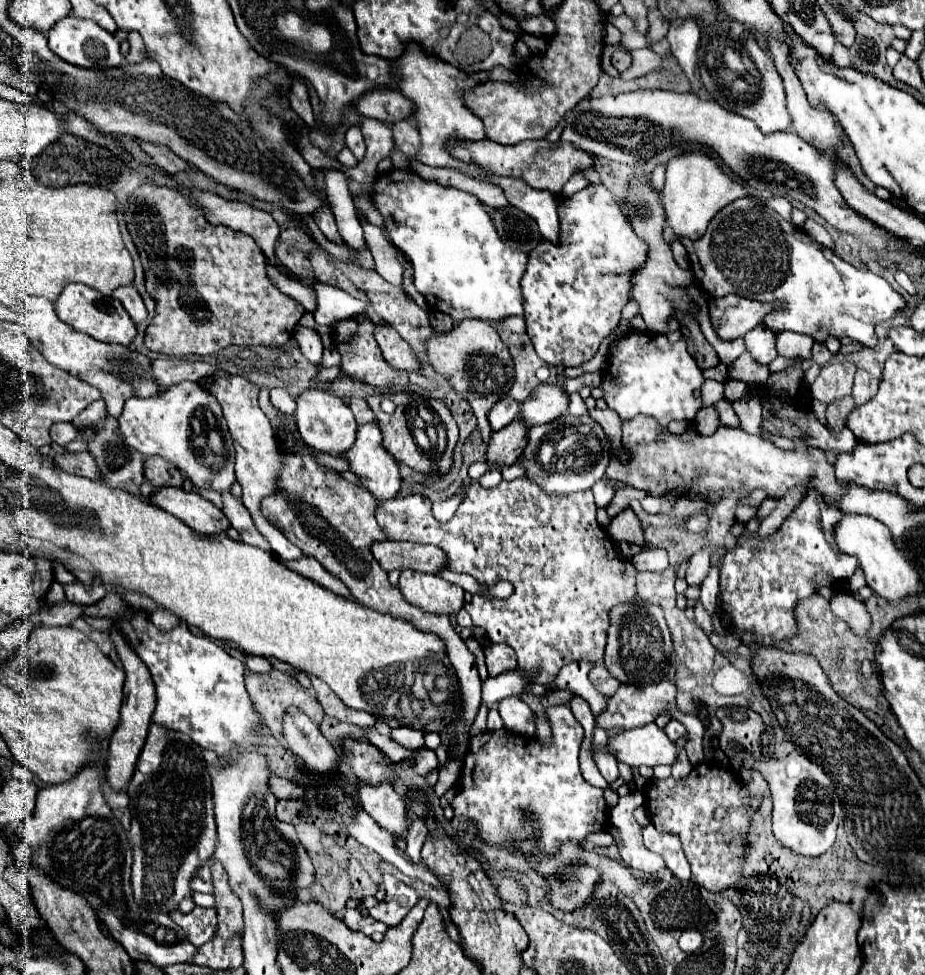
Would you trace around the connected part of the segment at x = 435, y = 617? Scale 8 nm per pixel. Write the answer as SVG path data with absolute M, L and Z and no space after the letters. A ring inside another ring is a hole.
M281 448L283 456L285 456L285 472L283 472L283 478L281 478L281 488L277 488L277 492L273 492L273 496L265 496L265 500L261 502L261 512L265 512L265 518L273 524L277 524L277 528L281 528L281 532L285 532L285 536L303 550L305 556L311 556L315 560L319 560L333 576L337 576L347 588L349 592L365 606L369 608L375 608L379 612L389 612L391 616L395 618L405 618L405 620L413 620L413 624L417 628L425 628L425 632L435 632L447 646L447 654L449 654L449 660L457 672L457 678L459 678L459 684L461 684L461 694L463 694L463 712L461 712L461 718L445 732L441 732L441 738L443 738L443 744L445 746L453 746L453 744L461 744L461 742L467 742L469 740L469 728L475 720L475 714L477 714L477 708L481 704L481 680L479 680L479 674L477 674L477 664L475 664L475 658L473 654L467 650L463 638L455 632L453 624L451 624L451 618L447 614L431 614L431 612L421 612L421 608L405 602L405 598L401 598L401 590L399 586L391 586L389 584L389 578L387 578L387 572L383 568L379 568L377 560L373 558L371 554L371 544L377 542L377 540L387 540L385 532L381 532L373 512L375 512L375 498L363 490L361 486L355 486L347 480L343 480L339 476L339 472L327 468L327 466L321 466L315 458L315 450L313 448L303 448L301 452L291 452L291 450L285 450Z

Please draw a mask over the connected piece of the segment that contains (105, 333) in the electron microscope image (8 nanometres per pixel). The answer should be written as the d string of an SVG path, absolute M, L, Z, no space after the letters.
M69 284L65 292L61 292L59 300L55 302L55 312L71 328L77 328L79 332L85 332L101 342L115 342L115 344L129 346L137 334L137 328L131 316L125 312L119 300L111 296L103 296L101 292L93 288L85 288L85 284Z

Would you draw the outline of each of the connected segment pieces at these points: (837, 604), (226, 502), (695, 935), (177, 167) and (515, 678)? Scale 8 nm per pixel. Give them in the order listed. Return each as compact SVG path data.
M837 594L831 600L831 610L835 616L845 620L855 636L865 636L871 628L871 616L865 608L865 602L857 600L851 594Z
M229 492L221 496L223 496L223 514L229 518L229 524L241 534L241 540L261 550L271 550L265 536L257 532L257 526L253 524L253 518L249 516L249 510L243 506L243 502L235 500Z
M689 928L689 930L683 930L681 934L683 936L679 938L679 946L683 948L683 952L693 954L693 952L697 952L701 948L701 944L703 944L703 932L701 930Z
M139 142L139 146L141 146L141 150L143 150L145 154L149 154L149 156L153 158L153 162L155 162L159 168L163 168L163 170L167 170L167 172L171 172L171 174L183 172L183 170L187 168L187 162L181 160L173 150L165 148L165 146L149 144L149 142Z
M515 668L515 670L507 670L499 676L489 676L485 682L483 682L483 702L487 706L503 700L503 698L509 698L509 696L519 696L527 686L533 684L533 674L529 672L529 676L521 676L521 670Z

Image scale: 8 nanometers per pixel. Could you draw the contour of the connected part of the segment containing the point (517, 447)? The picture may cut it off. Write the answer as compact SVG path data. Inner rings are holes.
M521 416L515 418L509 426L501 428L499 432L493 432L493 438L489 442L487 460L497 462L499 466L515 464L517 458L523 454L527 444L527 432L525 424L521 424Z

